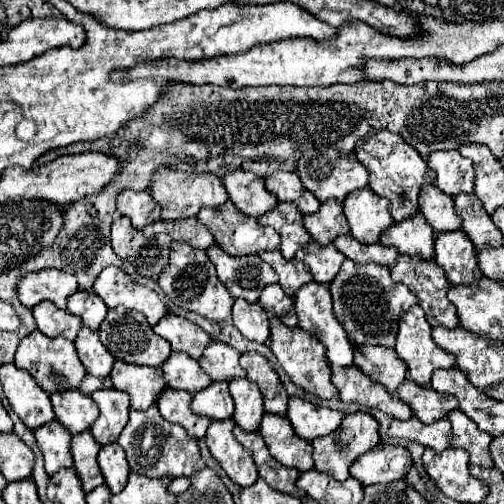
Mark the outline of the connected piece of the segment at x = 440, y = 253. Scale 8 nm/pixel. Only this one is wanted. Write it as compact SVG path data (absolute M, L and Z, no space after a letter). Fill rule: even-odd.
M462 230L436 234L434 262L444 268L446 278L448 282L452 282L452 286L478 284L482 278L474 244Z

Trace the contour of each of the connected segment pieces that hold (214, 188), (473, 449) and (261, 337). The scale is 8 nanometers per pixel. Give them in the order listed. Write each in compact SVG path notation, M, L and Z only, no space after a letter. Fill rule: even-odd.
M160 170L152 176L152 196L162 206L162 220L190 218L200 212L200 208L216 208L228 200L222 180L214 174L184 174L178 170Z
M454 410L448 414L448 420L452 424L452 448L462 448L470 454L470 464L492 468L494 460L490 456L490 442L492 436L482 432L462 410Z
M234 300L232 308L232 322L234 326L248 338L260 344L266 344L270 338L270 322L264 308L256 302L250 304L246 300Z

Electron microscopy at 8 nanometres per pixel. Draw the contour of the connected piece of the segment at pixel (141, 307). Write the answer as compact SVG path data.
M116 266L104 268L92 290L106 302L108 308L124 306L128 310L142 312L150 326L154 326L166 314L166 306L154 290L138 286Z

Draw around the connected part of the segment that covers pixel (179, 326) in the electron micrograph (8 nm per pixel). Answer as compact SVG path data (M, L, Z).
M166 314L152 330L168 340L172 344L172 350L182 350L196 360L202 356L204 348L210 342L210 336L200 326L176 314Z

